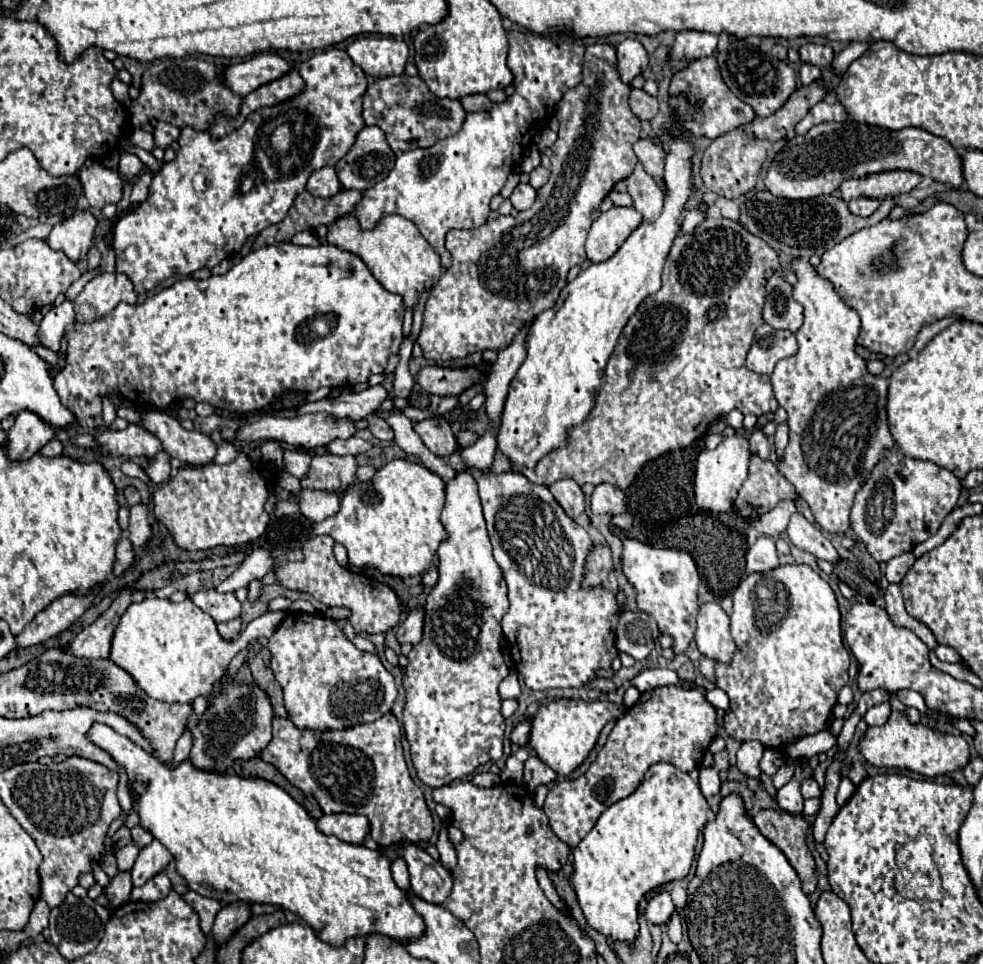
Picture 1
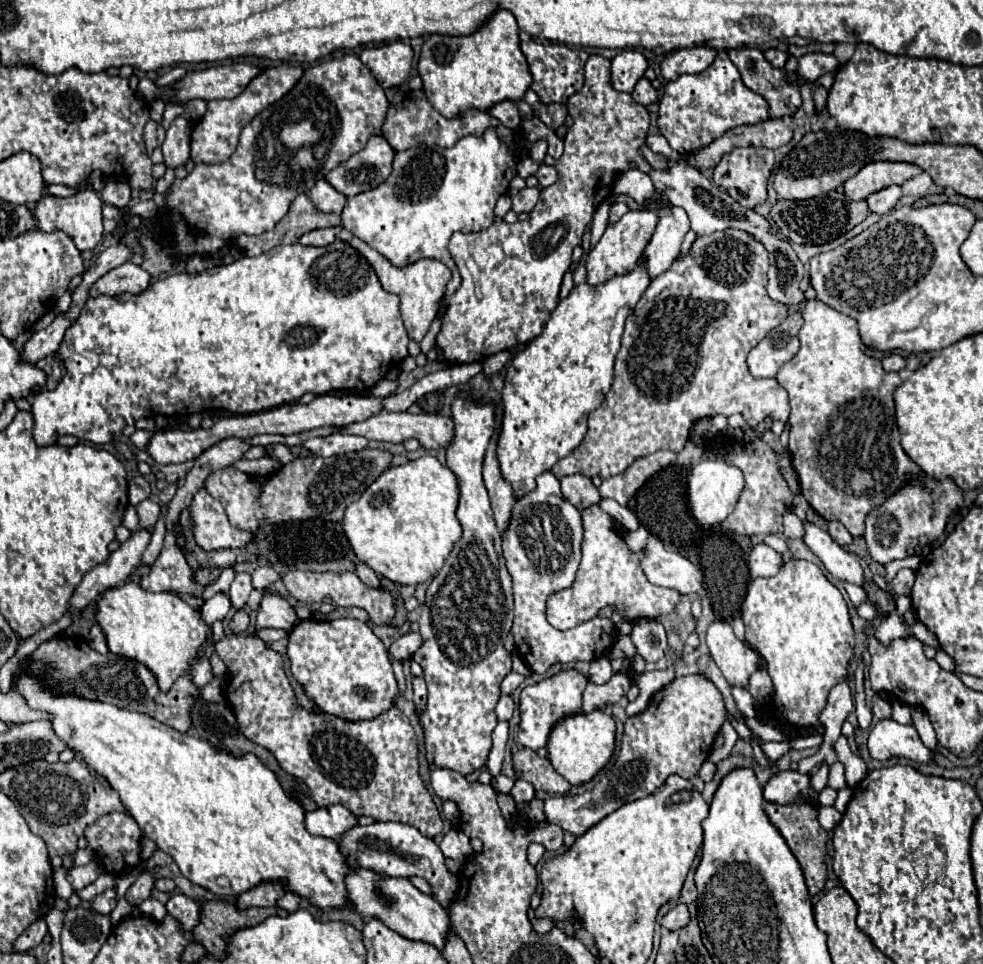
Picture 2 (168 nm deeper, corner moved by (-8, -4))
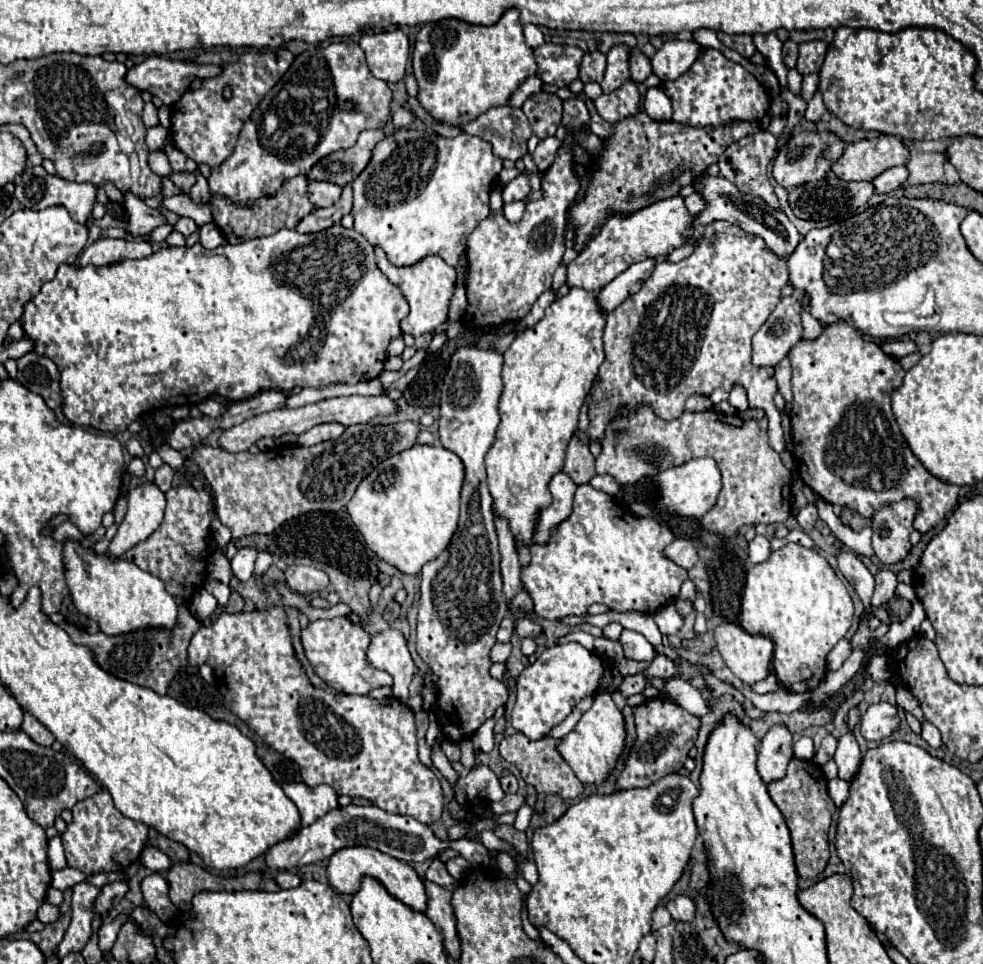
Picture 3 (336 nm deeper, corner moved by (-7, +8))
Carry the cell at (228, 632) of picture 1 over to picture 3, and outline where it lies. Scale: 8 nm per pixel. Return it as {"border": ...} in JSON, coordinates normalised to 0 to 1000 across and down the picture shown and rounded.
{"border":[[[235,614],[235,618],[233,618],[233,624],[231,624],[231,629],[229,629],[229,635],[233,635],[233,637],[241,637],[241,635],[245,635],[247,633],[247,620],[245,620],[245,616],[241,616],[241,614]]]}

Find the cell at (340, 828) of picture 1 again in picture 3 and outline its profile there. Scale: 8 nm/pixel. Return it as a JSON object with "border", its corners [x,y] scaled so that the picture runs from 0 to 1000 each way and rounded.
{"border":[[[294,811],[286,813],[288,822],[300,832],[306,846],[306,857],[318,855],[322,849],[327,849],[335,838],[343,838],[343,824],[339,817],[327,813],[327,815],[312,815],[308,811]]]}

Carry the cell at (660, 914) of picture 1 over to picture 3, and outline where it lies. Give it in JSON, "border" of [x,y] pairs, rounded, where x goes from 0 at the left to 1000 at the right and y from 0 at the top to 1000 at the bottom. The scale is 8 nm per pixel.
{"border":[[[693,927],[687,929],[685,934],[679,936],[679,944],[683,946],[685,954],[695,954],[695,956],[703,956],[707,952],[707,938],[701,929]]]}

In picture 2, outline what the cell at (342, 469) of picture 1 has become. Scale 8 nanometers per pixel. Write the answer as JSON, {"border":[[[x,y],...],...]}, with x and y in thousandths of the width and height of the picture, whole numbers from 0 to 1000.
{"border":[[[370,465],[368,469],[356,469],[352,473],[336,473],[336,475],[301,475],[291,481],[271,500],[269,506],[262,506],[258,496],[232,483],[222,490],[216,490],[208,506],[226,521],[232,539],[244,550],[262,550],[269,541],[297,541],[297,539],[348,539],[352,525],[368,515],[368,510],[395,485],[397,471],[389,467]]]}

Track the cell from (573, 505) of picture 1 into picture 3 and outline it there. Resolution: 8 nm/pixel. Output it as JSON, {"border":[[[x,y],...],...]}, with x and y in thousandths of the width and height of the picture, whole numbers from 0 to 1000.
{"border":[[[583,452],[577,463],[573,490],[579,492],[585,502],[597,502],[605,494],[605,475],[599,469],[599,463],[587,452]]]}

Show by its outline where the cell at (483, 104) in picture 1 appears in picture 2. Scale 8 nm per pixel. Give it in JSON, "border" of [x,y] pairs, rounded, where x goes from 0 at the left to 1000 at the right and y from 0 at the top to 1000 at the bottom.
{"border":[[[513,104],[513,106],[503,108],[496,114],[496,118],[503,120],[505,124],[509,124],[519,135],[527,135],[529,133],[529,120],[527,120],[527,114],[525,114],[525,110],[523,110],[521,104]]]}

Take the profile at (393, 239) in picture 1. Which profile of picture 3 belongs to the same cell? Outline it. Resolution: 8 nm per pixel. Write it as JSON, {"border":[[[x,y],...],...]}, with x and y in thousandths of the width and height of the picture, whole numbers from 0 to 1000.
{"border":[[[381,257],[381,266],[384,266],[386,280],[396,288],[396,293],[400,293],[410,303],[410,307],[416,315],[416,326],[408,332],[408,344],[418,346],[422,351],[428,346],[434,346],[434,344],[440,346],[455,332],[457,311],[463,303],[463,293],[465,293],[463,278],[457,276],[447,266],[434,266],[428,272],[424,272],[420,276],[412,276],[412,278],[400,276],[388,257]]]}

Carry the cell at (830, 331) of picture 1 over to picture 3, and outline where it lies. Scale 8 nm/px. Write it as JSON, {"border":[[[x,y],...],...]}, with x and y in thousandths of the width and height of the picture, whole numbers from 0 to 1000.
{"border":[[[851,334],[839,338],[831,353],[813,353],[803,363],[803,373],[807,382],[807,475],[815,498],[839,521],[864,525],[880,537],[888,537],[888,533],[902,523],[927,517],[933,523],[933,533],[929,539],[931,550],[943,552],[951,548],[974,525],[976,504],[961,502],[945,492],[931,475],[915,446],[915,440],[906,427],[906,407],[917,398],[921,384],[913,371],[902,369],[890,355],[878,353],[874,342],[862,334]]]}

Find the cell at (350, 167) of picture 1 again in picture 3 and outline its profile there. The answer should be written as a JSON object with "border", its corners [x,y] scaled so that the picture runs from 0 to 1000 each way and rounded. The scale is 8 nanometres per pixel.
{"border":[[[390,135],[367,137],[361,151],[357,151],[353,156],[343,156],[339,160],[327,164],[314,176],[312,185],[322,187],[322,189],[339,189],[343,193],[351,193],[351,191],[359,189],[367,180],[371,170],[375,168],[375,162],[377,162],[377,156],[381,154],[381,149],[388,147],[390,143],[392,143]]]}

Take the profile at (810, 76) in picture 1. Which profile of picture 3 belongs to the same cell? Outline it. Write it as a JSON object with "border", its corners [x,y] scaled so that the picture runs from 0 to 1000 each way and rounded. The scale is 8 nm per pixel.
{"border":[[[829,95],[829,100],[825,102],[823,110],[821,110],[821,116],[819,116],[819,124],[823,127],[833,127],[835,120],[839,116],[839,110],[837,110],[837,104],[835,104],[835,98]]]}

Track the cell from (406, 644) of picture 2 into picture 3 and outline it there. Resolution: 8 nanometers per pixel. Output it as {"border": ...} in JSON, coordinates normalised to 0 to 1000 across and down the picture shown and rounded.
{"border":[[[392,654],[377,662],[377,668],[373,672],[373,687],[384,693],[392,695],[400,701],[400,722],[408,728],[414,728],[414,712],[418,707],[418,701],[426,697],[422,691],[414,666],[406,654]]]}

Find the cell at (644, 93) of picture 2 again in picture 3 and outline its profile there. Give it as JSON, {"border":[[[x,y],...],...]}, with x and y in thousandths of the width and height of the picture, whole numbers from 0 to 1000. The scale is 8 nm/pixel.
{"border":[[[650,50],[640,52],[640,73],[646,85],[654,85],[662,77],[662,64]]]}

